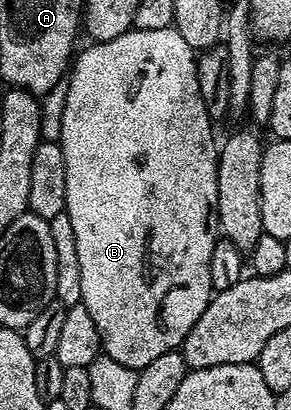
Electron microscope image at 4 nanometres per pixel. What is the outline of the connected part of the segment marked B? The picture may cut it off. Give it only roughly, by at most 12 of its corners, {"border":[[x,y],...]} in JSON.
{"border":[[174,27],[88,43],[57,143],[136,370],[213,289],[219,148]]}

